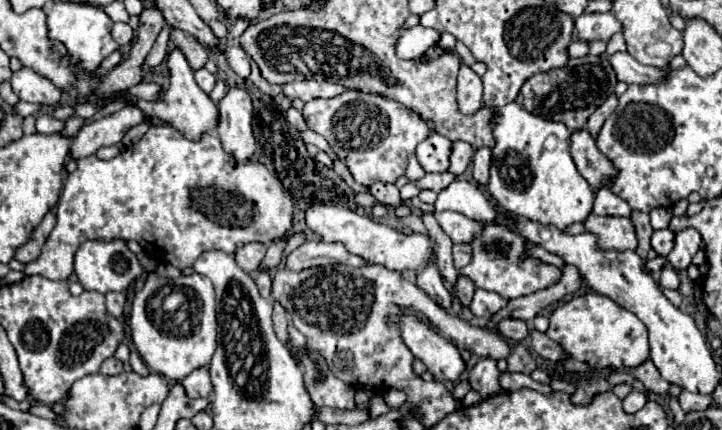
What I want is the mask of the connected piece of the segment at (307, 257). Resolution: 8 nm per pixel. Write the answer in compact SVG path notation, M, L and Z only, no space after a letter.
M307 240L299 248L295 248L287 256L289 270L305 270L311 266L329 266L329 264L345 264L345 266L363 266L365 260L347 252L343 244L329 244L325 240Z

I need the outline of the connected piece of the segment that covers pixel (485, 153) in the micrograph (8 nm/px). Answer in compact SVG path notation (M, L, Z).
M477 148L473 154L473 178L483 186L489 180L489 164L491 164L491 148Z

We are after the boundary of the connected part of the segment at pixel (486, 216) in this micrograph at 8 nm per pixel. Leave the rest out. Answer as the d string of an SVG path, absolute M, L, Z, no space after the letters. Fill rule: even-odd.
M455 178L445 190L439 192L435 210L437 212L455 210L455 212L461 212L467 218L483 222L483 224L505 220L477 186L473 186L467 180L461 180L461 178Z

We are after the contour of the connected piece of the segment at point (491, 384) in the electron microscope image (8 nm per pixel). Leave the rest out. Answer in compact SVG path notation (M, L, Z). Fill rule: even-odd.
M481 358L473 370L469 372L469 382L471 388L477 390L483 398L495 396L501 392L499 388L499 370L497 370L497 362L493 358Z

